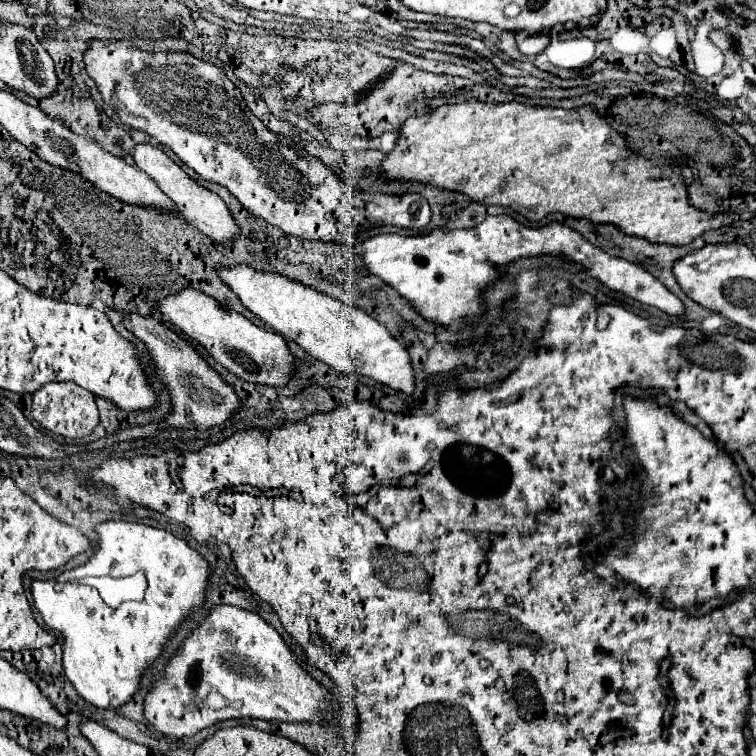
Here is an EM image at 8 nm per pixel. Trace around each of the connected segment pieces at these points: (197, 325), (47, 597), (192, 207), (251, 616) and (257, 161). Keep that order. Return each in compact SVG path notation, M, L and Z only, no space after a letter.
M182 288L178 294L160 298L154 308L164 322L176 326L194 344L202 346L218 364L222 364L226 370L242 380L254 384L282 386L290 380L290 374L294 372L292 354L280 334L254 326L242 314L222 308L214 298L194 288Z
M108 520L96 526L96 534L98 534L98 546L96 552L92 554L92 558L84 564L68 571L62 572L54 580L32 580L30 584L30 592L32 592L32 600L36 610L42 614L44 624L54 630L56 634L62 636L62 666L64 666L64 674L66 678L72 682L72 686L76 688L76 692L90 704L94 704L96 708L108 708L114 710L118 706L122 706L124 702L128 702L132 698L132 694L136 692L138 680L144 672L144 668L148 668L154 658L160 656L166 638L172 636L172 632L176 630L176 626L190 614L190 610L194 606L202 606L204 604L204 592L208 586L208 562L196 552L192 550L182 538L166 532L164 528L152 528L152 526L144 526L138 522L124 522L124 520Z
M136 144L132 150L132 158L136 162L136 166L146 172L156 184L158 188L174 202L178 216L186 222L192 224L194 228L198 228L200 232L204 232L206 236L218 240L218 242L230 242L234 236L238 236L240 228L234 222L234 218L230 216L226 204L210 190L202 188L198 182L194 182L168 154L164 154L160 148L154 148L150 144Z
M218 604L208 610L204 622L184 638L176 656L166 660L162 676L152 682L144 696L144 718L154 730L172 738L194 736L198 730L228 718L322 722L322 718L334 718L336 712L338 704L330 702L330 694L300 668L280 634L256 612L228 604Z
M96 38L84 52L84 64L88 76L96 82L102 100L116 110L124 124L142 130L160 144L168 146L182 160L182 164L192 168L200 178L226 186L250 214L266 220L286 234L308 240L334 240L352 246L358 228L370 228L378 224L424 228L430 222L432 212L422 194L378 194L350 190L348 184L320 158L304 152L304 148L298 148L292 138L268 130L262 120L248 110L242 90L226 76L224 68L206 64L188 52L144 52L130 40Z

